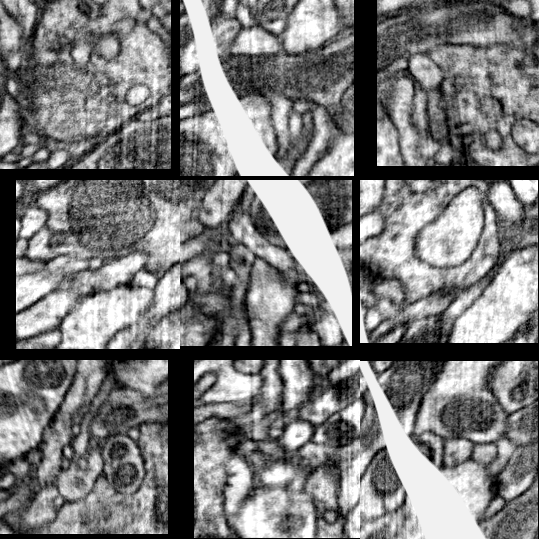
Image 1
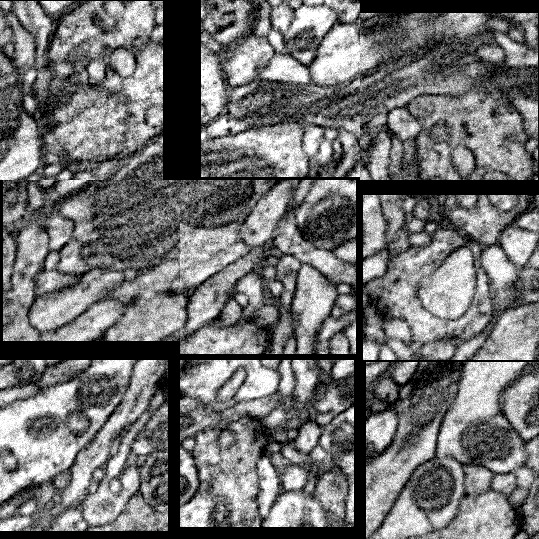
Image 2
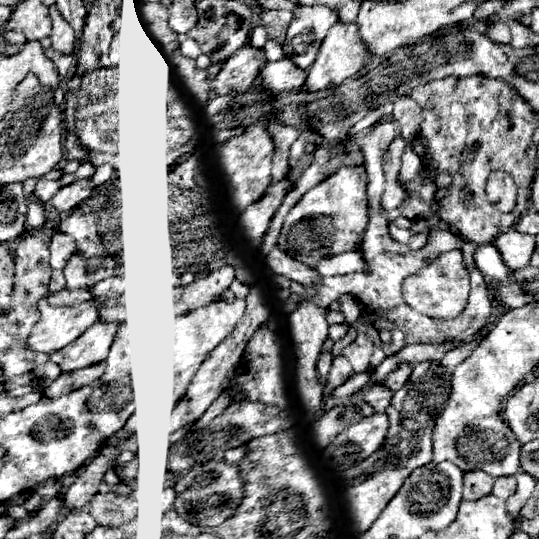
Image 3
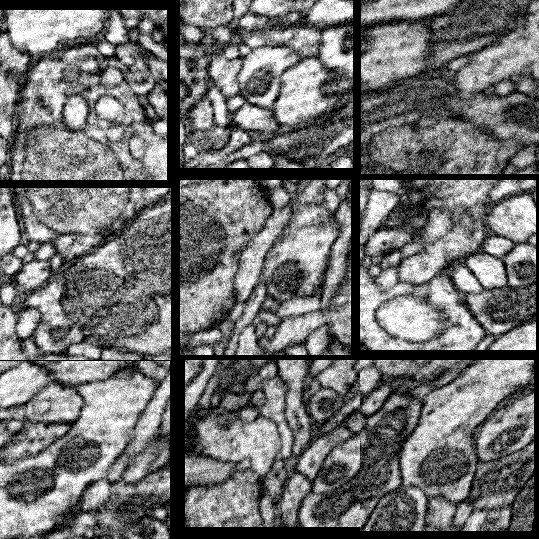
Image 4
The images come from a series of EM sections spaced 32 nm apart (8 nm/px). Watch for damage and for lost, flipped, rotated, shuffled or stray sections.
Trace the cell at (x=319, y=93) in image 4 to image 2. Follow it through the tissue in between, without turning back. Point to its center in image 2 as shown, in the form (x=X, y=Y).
(x=340, y=55)

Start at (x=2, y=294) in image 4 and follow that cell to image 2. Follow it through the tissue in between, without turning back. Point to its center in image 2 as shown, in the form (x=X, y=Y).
(x=35, y=195)

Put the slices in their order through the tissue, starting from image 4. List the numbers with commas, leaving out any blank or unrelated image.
4, 3, 1, 2

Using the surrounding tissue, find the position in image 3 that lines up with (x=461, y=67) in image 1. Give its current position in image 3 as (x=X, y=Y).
(x=442, y=105)

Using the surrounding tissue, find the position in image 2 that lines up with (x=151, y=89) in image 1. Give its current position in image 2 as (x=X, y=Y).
(x=207, y=106)

